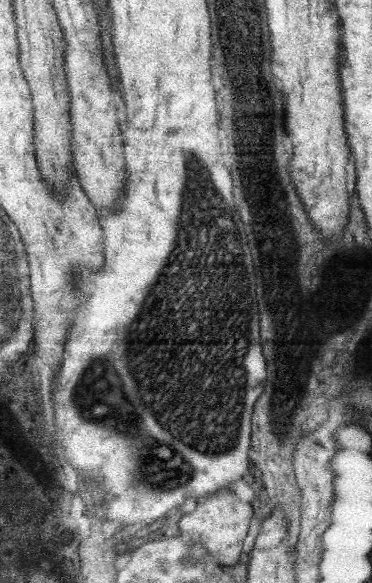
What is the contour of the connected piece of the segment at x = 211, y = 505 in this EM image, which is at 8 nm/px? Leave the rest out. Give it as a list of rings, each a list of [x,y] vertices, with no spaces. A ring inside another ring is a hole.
[[[231,488],[221,489],[202,498],[189,514],[184,514],[177,521],[180,532],[178,537],[183,542],[200,544],[217,564],[233,566],[239,560],[252,513],[250,502],[237,500]]]

